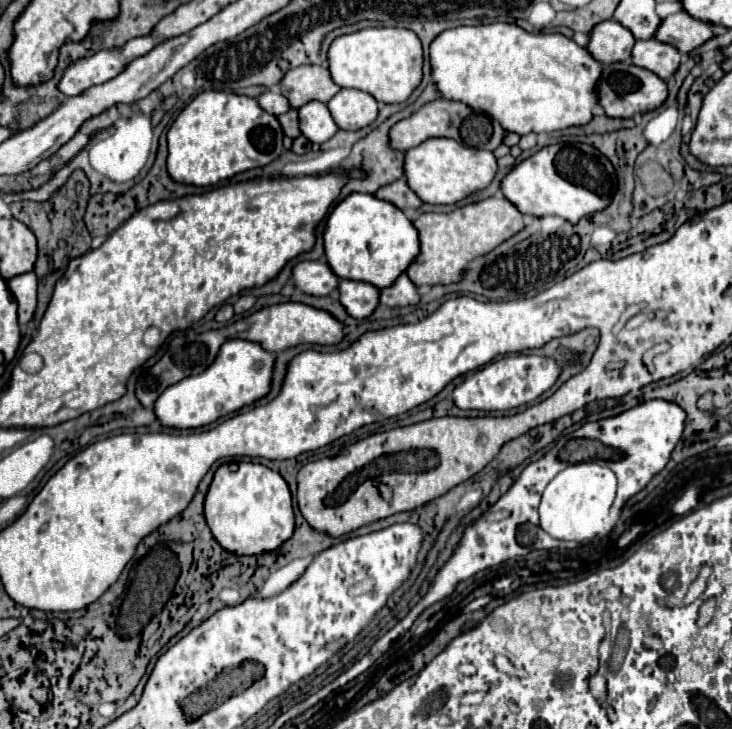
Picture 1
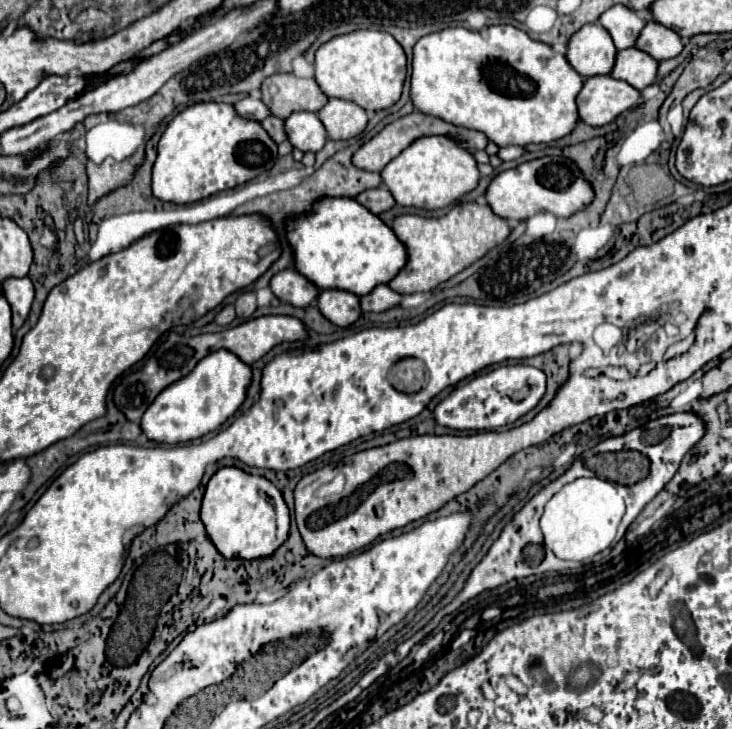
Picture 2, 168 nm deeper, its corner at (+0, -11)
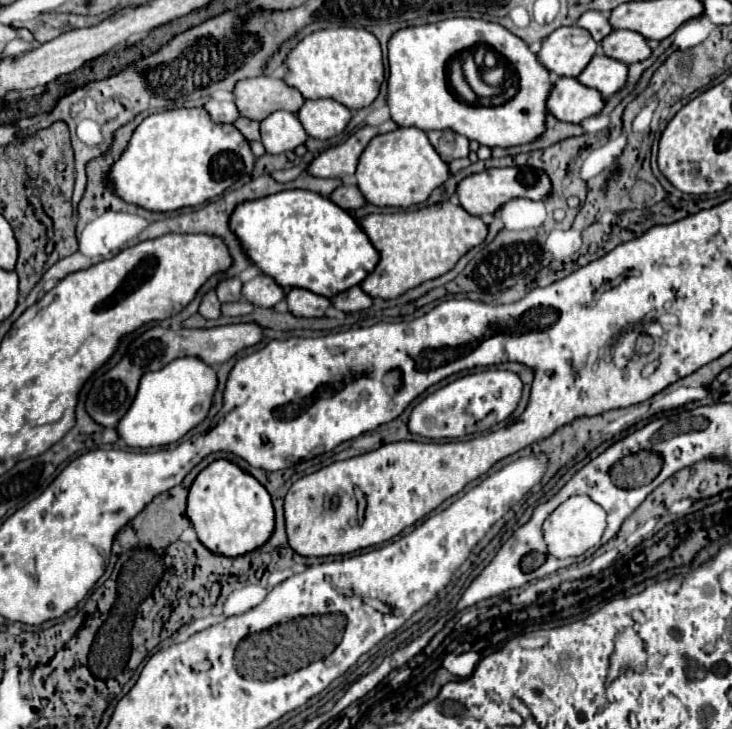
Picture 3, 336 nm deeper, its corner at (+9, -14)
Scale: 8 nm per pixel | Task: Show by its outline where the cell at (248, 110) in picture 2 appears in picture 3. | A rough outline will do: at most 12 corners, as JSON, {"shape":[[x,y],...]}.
{"shape":[[211,99],[205,109],[215,123],[233,123],[239,109],[233,101]]}

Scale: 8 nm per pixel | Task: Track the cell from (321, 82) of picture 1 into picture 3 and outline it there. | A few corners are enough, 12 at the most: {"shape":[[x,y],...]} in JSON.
{"shape":[[283,79],[237,83],[241,117],[263,121],[279,109],[297,113],[305,99]]}

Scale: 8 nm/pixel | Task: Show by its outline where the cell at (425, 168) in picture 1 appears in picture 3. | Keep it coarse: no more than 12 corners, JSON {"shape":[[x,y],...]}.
{"shape":[[417,127],[375,137],[357,185],[377,207],[413,207],[449,177]]}

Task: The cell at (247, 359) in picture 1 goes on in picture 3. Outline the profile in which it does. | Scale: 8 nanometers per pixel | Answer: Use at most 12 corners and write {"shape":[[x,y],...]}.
{"shape":[[199,357],[143,375],[119,437],[177,443],[213,405],[217,371]]}

